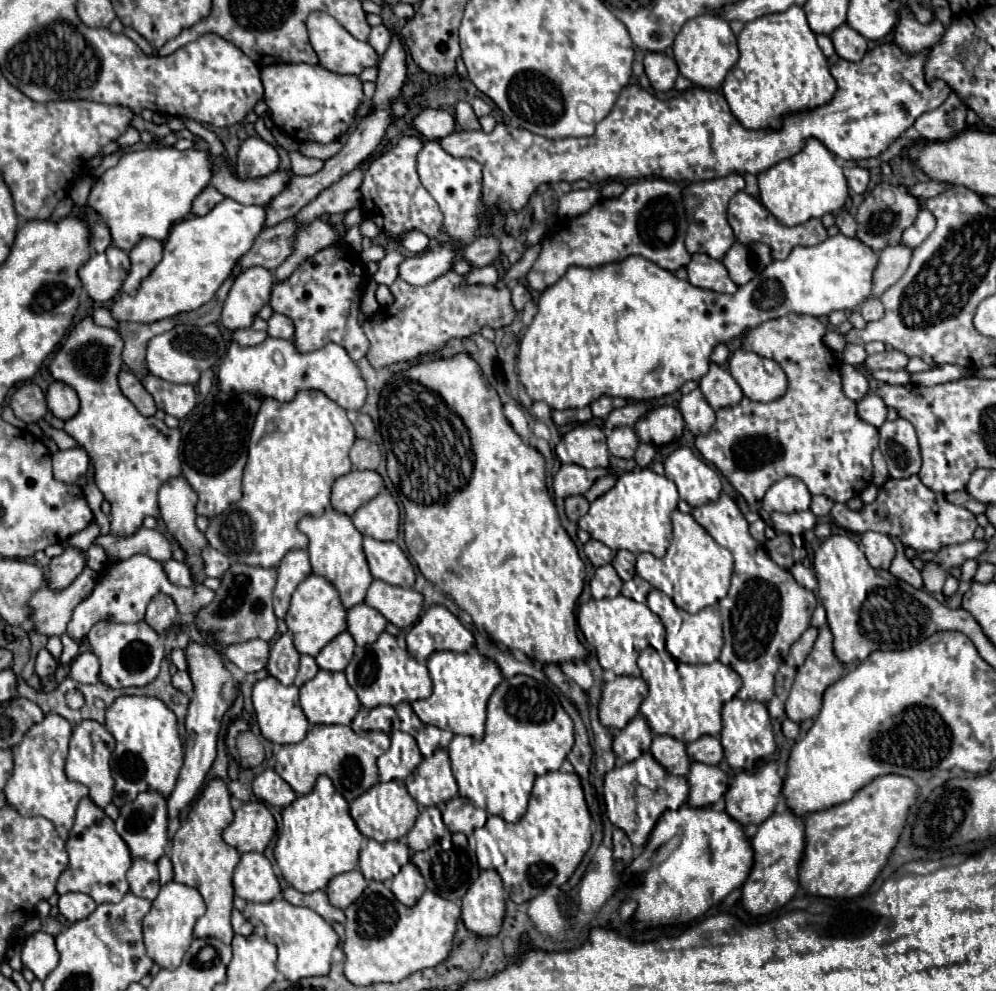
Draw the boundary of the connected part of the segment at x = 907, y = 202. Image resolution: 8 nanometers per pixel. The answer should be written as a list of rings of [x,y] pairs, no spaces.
[[[879,183],[863,199],[863,203],[859,205],[859,211],[855,215],[857,239],[861,243],[865,243],[867,247],[871,247],[875,253],[885,249],[887,245],[897,245],[899,239],[901,239],[903,229],[909,227],[909,223],[913,223],[913,219],[917,217],[917,211],[919,211],[917,199],[911,197],[903,185],[895,187],[895,185],[889,185],[889,183]]]

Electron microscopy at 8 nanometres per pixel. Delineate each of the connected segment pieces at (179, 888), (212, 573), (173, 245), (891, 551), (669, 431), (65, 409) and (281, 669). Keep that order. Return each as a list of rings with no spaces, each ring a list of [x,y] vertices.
[[[169,881],[161,887],[157,899],[153,901],[151,911],[143,919],[143,935],[145,935],[145,947],[147,955],[159,963],[159,967],[179,967],[185,951],[189,949],[193,941],[193,927],[195,921],[205,913],[205,903],[201,893],[195,887]]]
[[[205,547],[205,551],[203,551],[203,561],[205,561],[205,569],[203,569],[203,575],[205,575],[205,577],[223,577],[225,571],[229,569],[229,559],[227,559],[227,555],[219,553],[219,551],[213,549],[213,547]]]
[[[223,199],[203,217],[189,217],[173,225],[169,237],[165,239],[165,251],[161,263],[153,273],[141,283],[135,295],[121,295],[113,307],[111,315],[115,321],[137,321],[153,323],[177,313],[187,313],[199,309],[207,303],[221,283],[231,275],[235,263],[253,247],[255,237],[263,231],[267,217],[267,207],[261,205],[241,205],[233,199]]]
[[[867,531],[861,535],[861,545],[871,567],[889,569],[889,563],[895,557],[895,543],[891,541],[889,535]]]
[[[669,405],[649,411],[635,423],[637,437],[643,443],[653,443],[657,447],[667,445],[673,439],[679,439],[683,435],[683,429],[685,429],[685,423],[681,413]]]
[[[55,381],[49,385],[49,391],[47,391],[47,407],[55,417],[67,421],[79,411],[79,397],[75,389],[69,387],[67,383]]]
[[[285,633],[271,645],[267,671],[271,677],[279,679],[283,685],[293,685],[297,669],[299,669],[299,653],[293,645],[293,635]]]

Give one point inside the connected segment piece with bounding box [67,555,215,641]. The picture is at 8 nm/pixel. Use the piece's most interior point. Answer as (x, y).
(123, 591)

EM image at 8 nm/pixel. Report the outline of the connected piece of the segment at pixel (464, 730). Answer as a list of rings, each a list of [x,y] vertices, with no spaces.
[[[437,651],[427,659],[427,667],[433,681],[433,695],[429,699],[413,703],[413,711],[417,713],[417,717],[427,725],[449,729],[457,735],[483,739],[487,701],[493,689],[503,681],[499,667],[487,657],[479,655],[477,651],[473,653]]]

